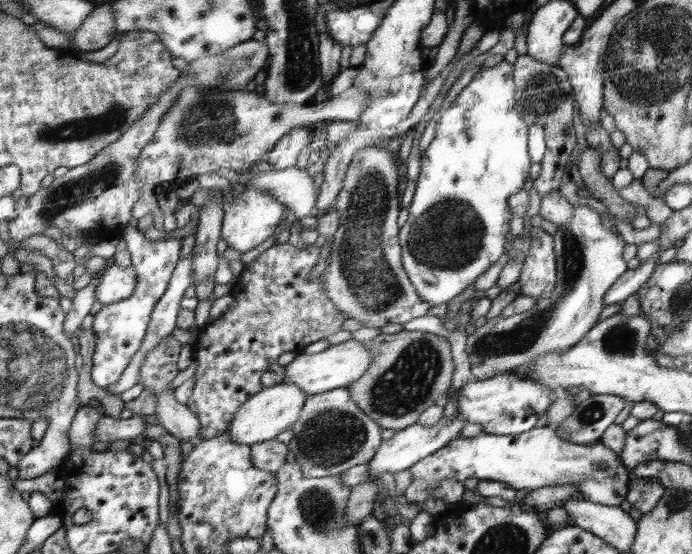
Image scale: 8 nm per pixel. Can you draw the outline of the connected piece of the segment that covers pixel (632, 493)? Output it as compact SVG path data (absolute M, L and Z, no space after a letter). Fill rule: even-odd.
M631 476L630 489L627 500L631 508L640 510L642 514L650 512L664 496L665 486L657 481L657 478Z

